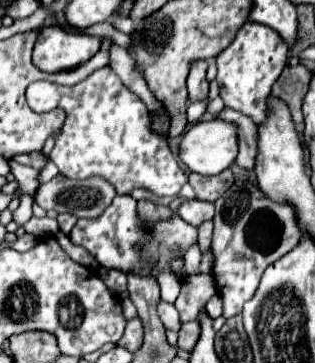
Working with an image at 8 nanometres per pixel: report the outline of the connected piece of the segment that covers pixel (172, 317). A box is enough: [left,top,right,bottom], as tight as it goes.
[157,300,179,330]

